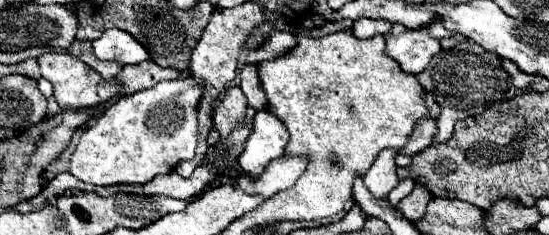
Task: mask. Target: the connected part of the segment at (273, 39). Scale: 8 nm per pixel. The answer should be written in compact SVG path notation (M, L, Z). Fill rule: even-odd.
M273 32L261 48L249 52L247 62L257 64L263 60L275 60L281 54L287 54L289 50L293 50L295 46L297 46L297 38L291 32Z

